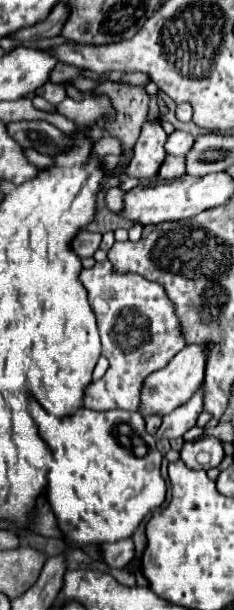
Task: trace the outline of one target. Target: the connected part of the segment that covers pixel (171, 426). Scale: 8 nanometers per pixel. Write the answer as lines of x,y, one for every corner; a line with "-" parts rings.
201,390
187,402
183,404
181,408
173,410
171,414
163,416
163,424
161,428
157,430
155,438
161,440
161,438
167,438
167,440
173,440
173,438
179,438
183,436
189,428
195,426
195,420
201,412
201,406
203,406
203,394

